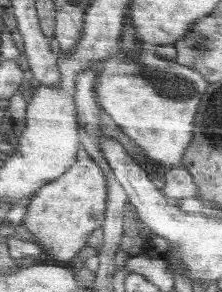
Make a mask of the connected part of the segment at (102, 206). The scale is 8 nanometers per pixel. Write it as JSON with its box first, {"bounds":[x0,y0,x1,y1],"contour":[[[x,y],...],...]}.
{"bounds":[24,147,111,262],"contour":[[[82,147],[76,164],[33,197],[24,225],[36,235],[36,243],[42,246],[46,257],[72,262],[84,247],[88,247],[94,231],[103,229],[110,197],[111,181],[108,180],[106,170]]]}

